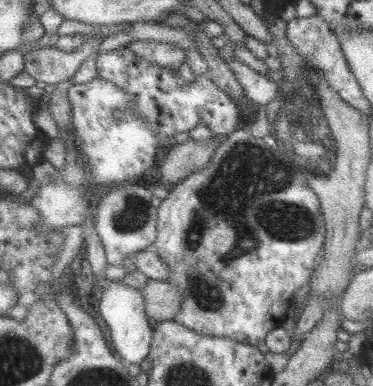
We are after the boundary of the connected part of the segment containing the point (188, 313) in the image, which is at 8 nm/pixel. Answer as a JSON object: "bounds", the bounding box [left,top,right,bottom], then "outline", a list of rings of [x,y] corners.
{"bounds":[152,125,328,347],"outline":[[[244,125],[222,140],[216,155],[214,155],[207,168],[194,172],[189,178],[169,188],[169,194],[162,200],[158,214],[159,233],[157,242],[152,249],[156,250],[162,256],[162,260],[170,266],[172,275],[168,277],[167,281],[180,288],[180,292],[184,294],[182,311],[174,317],[174,320],[194,329],[196,332],[200,332],[202,336],[234,338],[234,340],[242,341],[244,344],[251,344],[255,347],[260,346],[263,342],[266,343],[270,332],[286,320],[288,310],[294,305],[296,290],[300,290],[304,284],[310,282],[313,278],[316,268],[316,266],[314,267],[316,256],[320,254],[320,250],[326,245],[328,228],[326,228],[326,219],[324,213],[322,213],[322,203],[318,193],[311,187],[307,172],[303,169],[303,166],[283,149],[270,148],[262,138],[254,136]]]}

